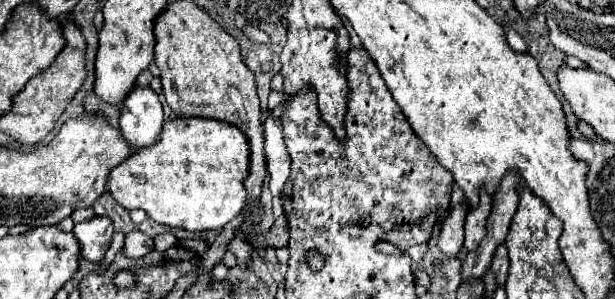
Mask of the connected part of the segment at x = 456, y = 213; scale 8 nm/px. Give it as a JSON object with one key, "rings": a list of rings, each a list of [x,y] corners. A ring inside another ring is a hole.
{"rings":[[[468,203],[452,205],[448,217],[442,221],[442,233],[440,233],[438,247],[440,251],[446,251],[450,257],[456,257],[456,253],[464,245],[464,219],[468,215],[468,209],[470,209]]]}

